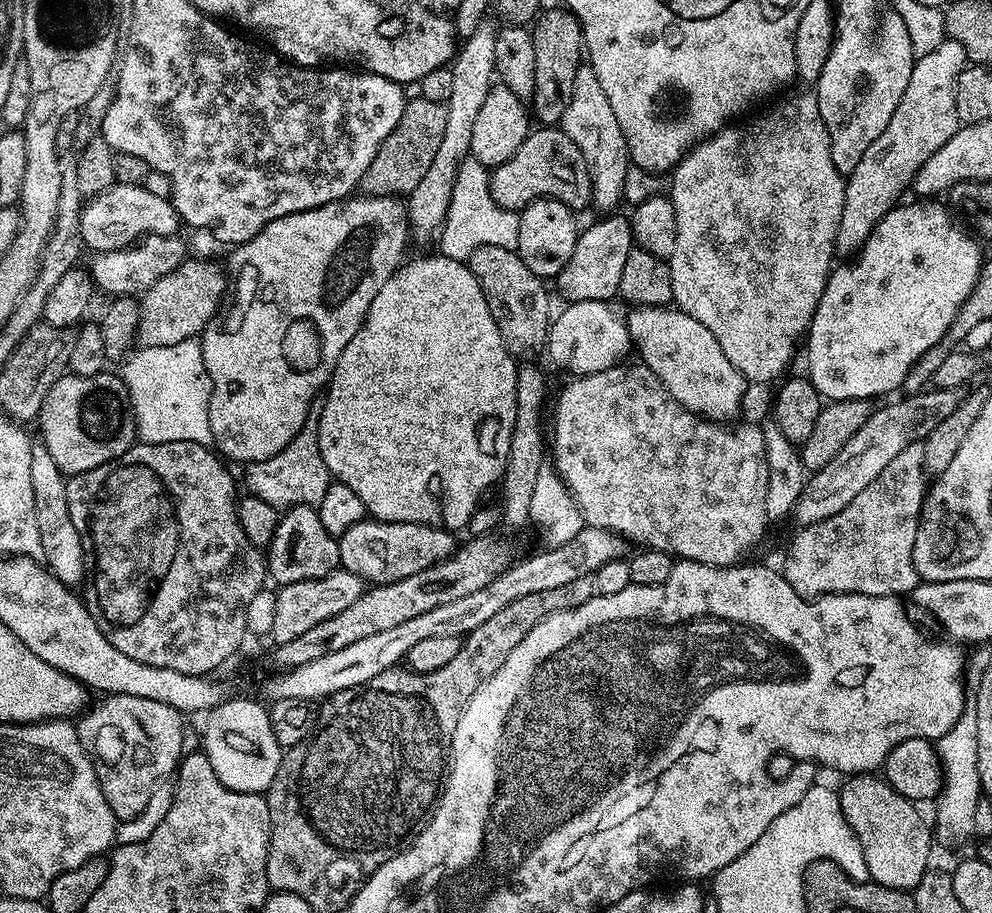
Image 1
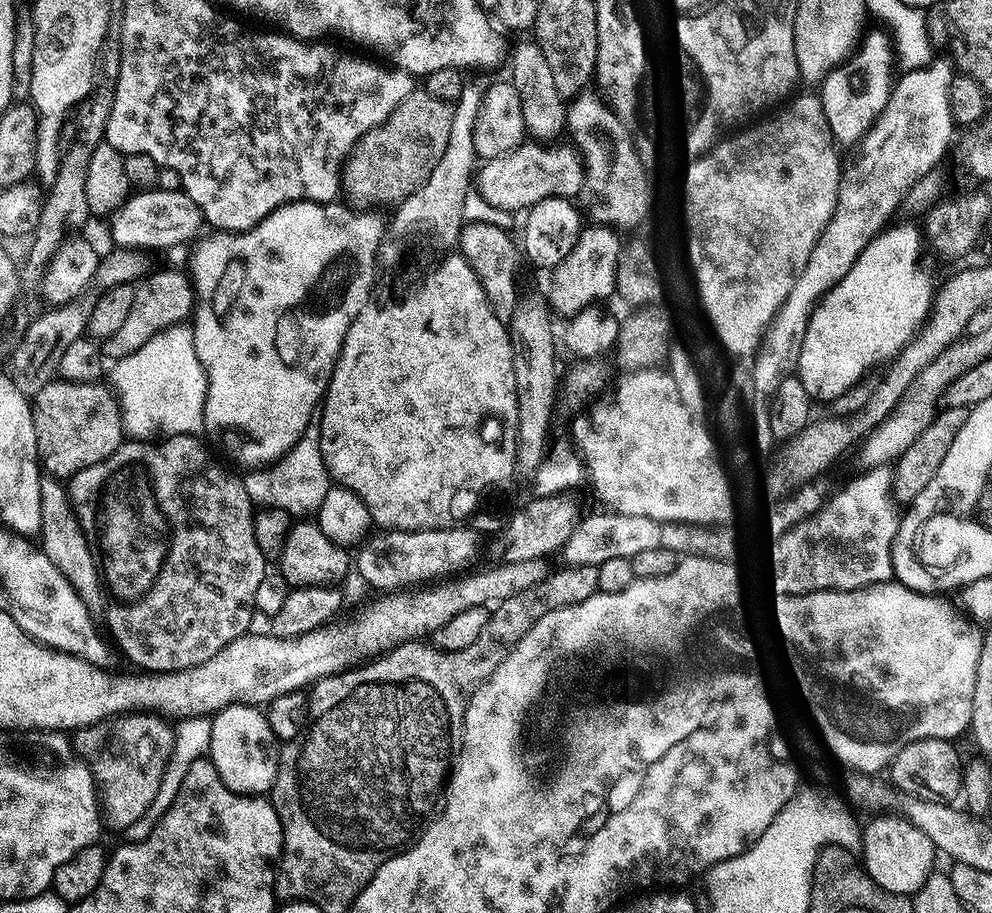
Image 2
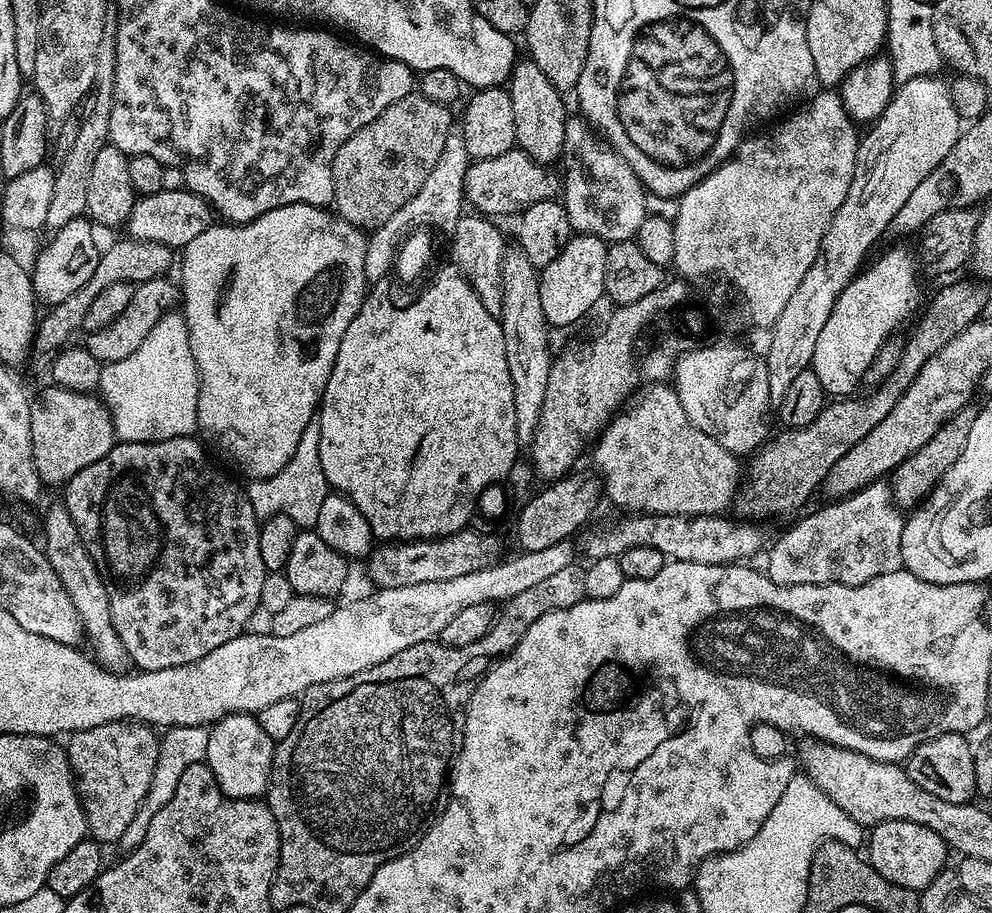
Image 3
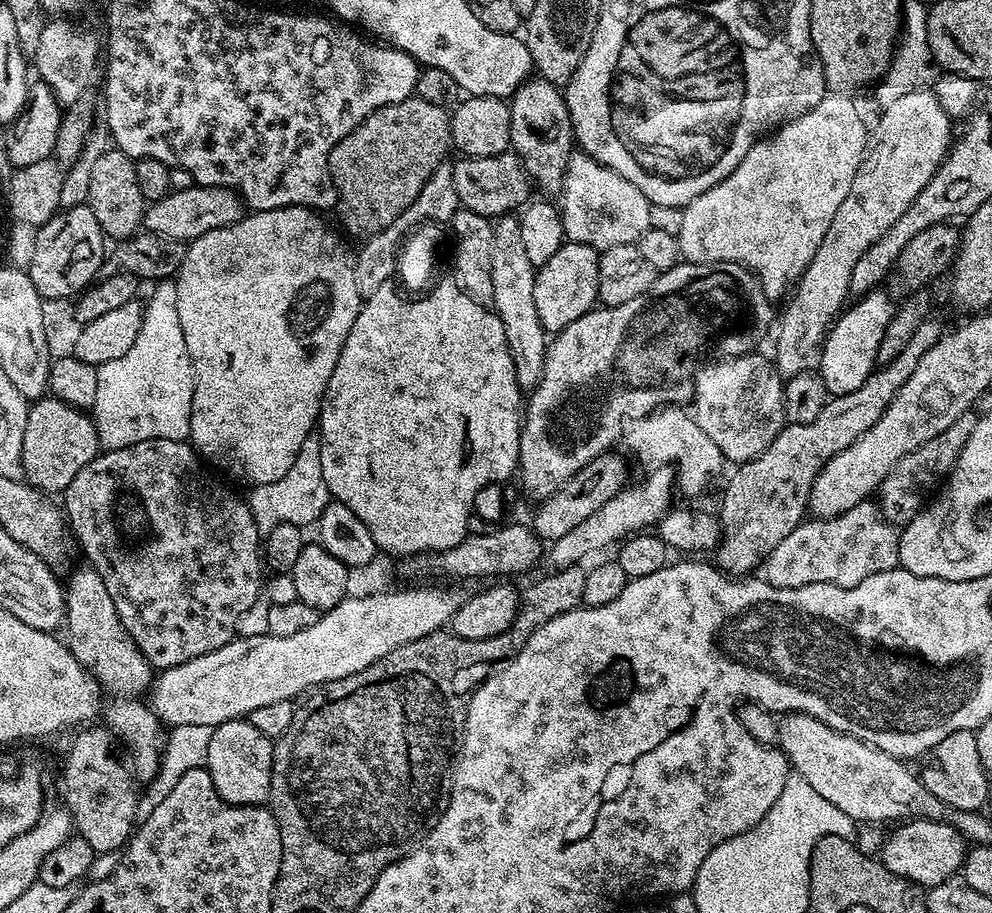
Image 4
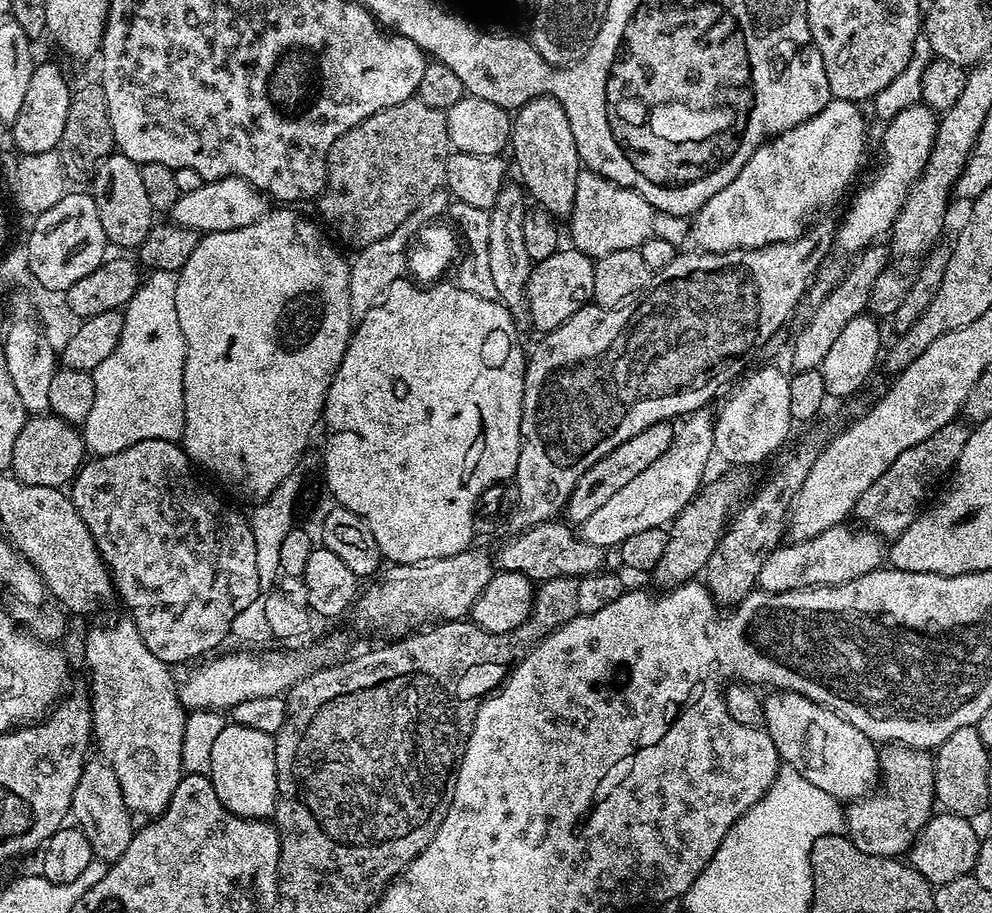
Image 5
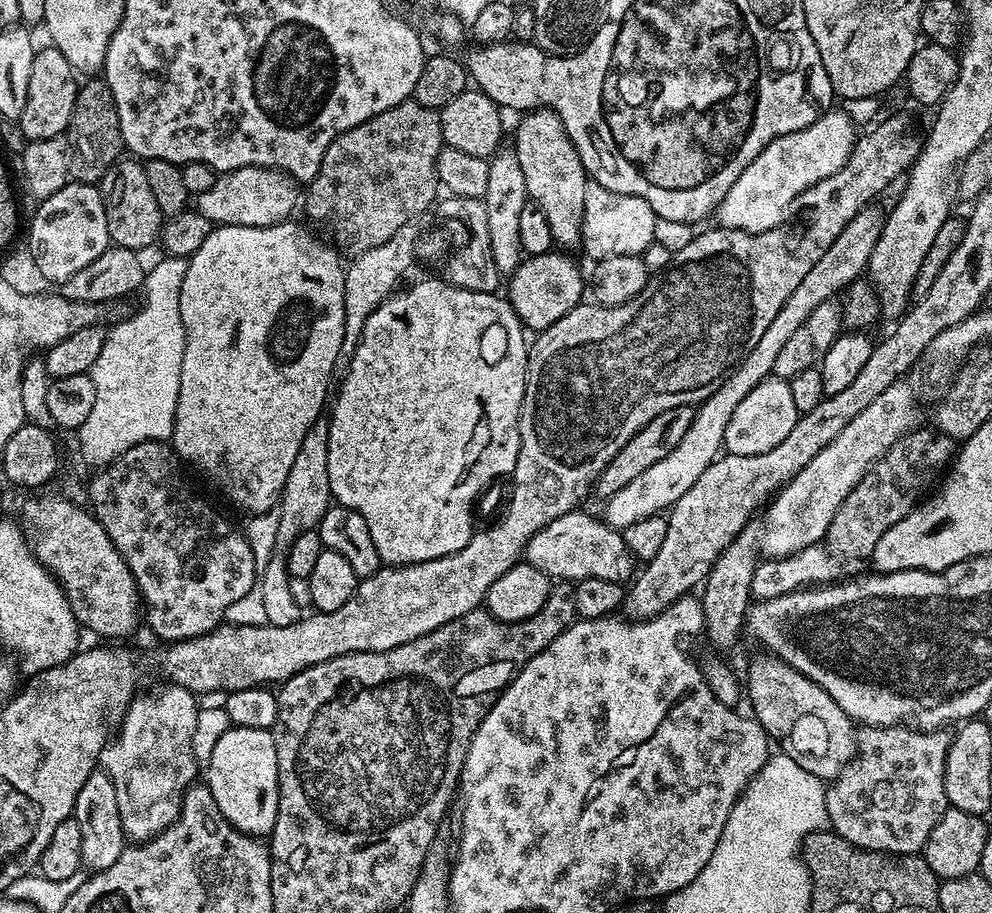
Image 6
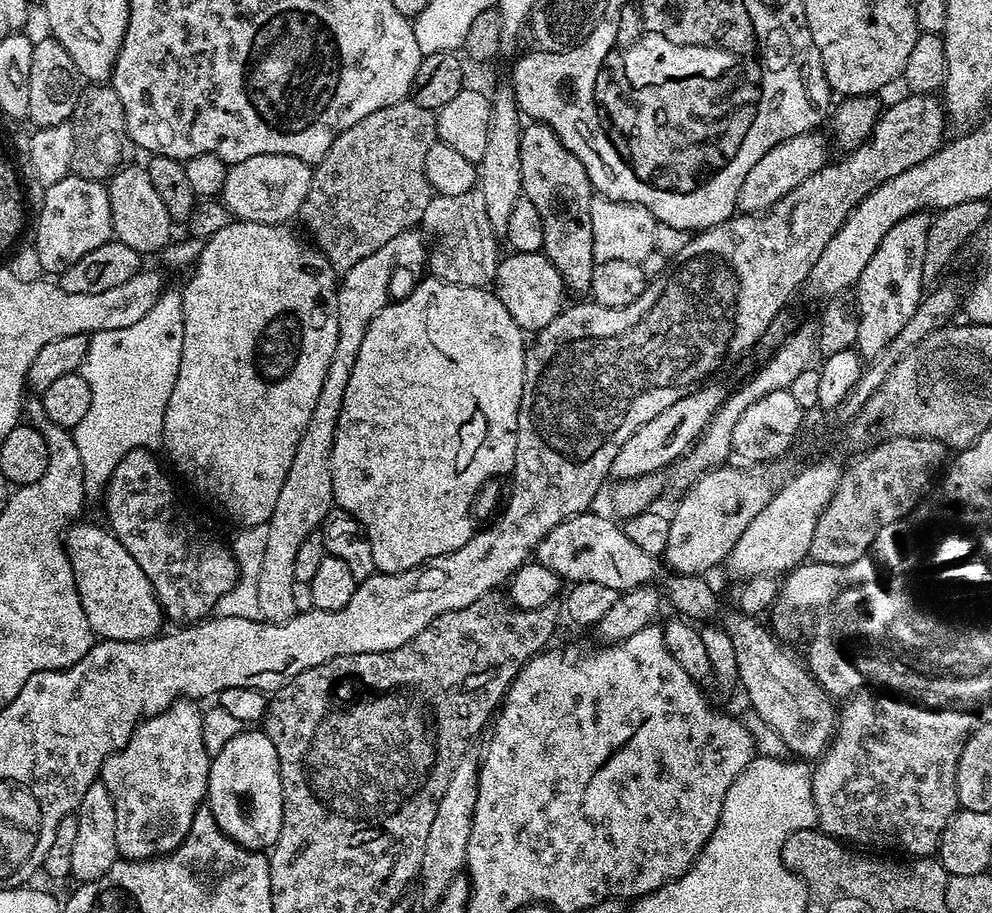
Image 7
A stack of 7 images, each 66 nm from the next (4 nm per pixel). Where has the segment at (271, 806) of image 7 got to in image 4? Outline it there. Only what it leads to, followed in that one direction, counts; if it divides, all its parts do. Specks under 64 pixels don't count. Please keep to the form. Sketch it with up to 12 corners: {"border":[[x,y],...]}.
{"border":[[237,718],[212,730],[208,763],[231,804],[272,790],[266,734]]}

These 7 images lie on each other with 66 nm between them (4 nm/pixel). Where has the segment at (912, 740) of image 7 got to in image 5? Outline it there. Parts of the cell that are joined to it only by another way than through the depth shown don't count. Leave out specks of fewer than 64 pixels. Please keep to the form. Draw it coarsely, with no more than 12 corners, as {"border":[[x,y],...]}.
{"border":[[879,749],[879,787],[843,809],[858,850],[911,849],[937,803],[925,749]]}

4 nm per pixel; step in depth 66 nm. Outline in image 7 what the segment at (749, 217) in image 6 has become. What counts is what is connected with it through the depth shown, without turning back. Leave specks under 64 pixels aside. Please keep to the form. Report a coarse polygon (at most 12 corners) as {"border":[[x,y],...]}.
{"border":[[820,134],[774,146],[746,174],[738,208],[759,214],[824,167]]}

